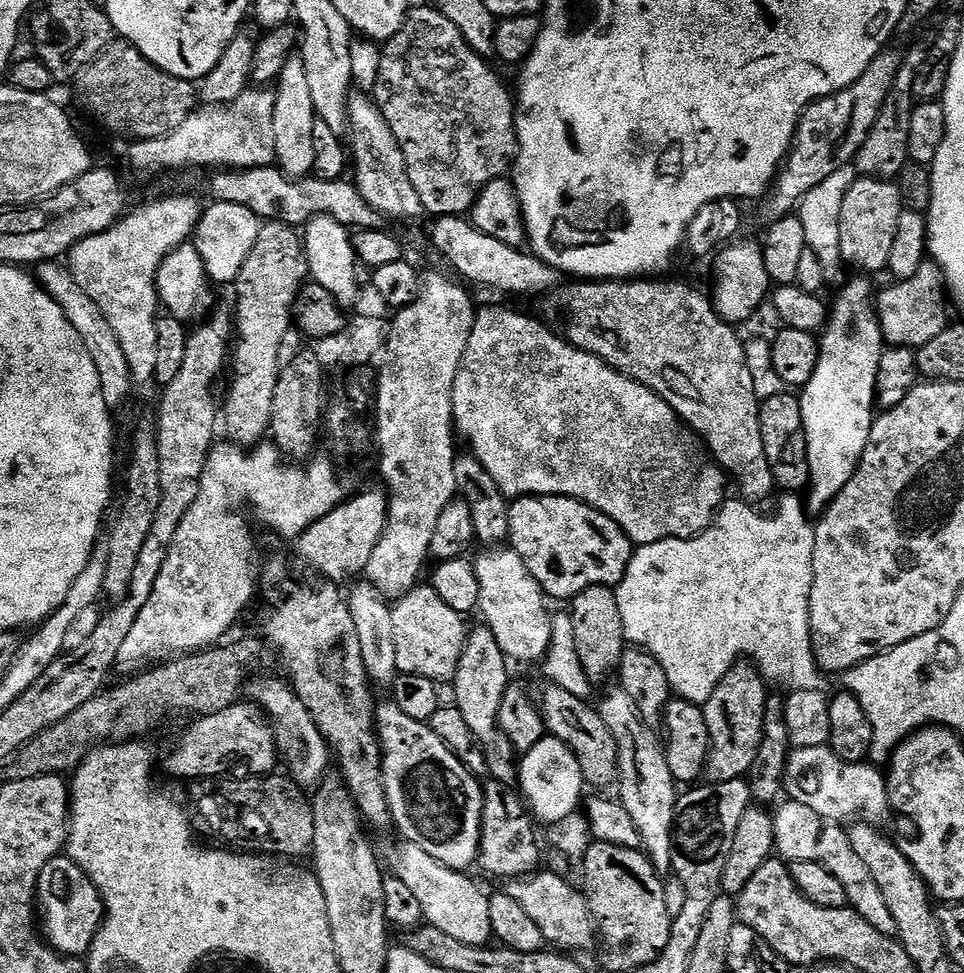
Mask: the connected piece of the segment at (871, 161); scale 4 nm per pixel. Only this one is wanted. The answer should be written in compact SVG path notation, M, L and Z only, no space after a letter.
M916 44L900 61L898 78L894 78L894 86L878 114L878 122L874 122L874 130L870 130L870 138L862 142L862 150L858 150L854 165L860 176L869 176L875 180L895 181L900 171L910 162L908 147L910 146L910 114L914 107L914 77L918 74L918 66L926 62L927 47Z

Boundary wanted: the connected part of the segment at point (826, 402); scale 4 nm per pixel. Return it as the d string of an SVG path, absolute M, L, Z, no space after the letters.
M849 279L848 283L835 293L836 301L831 301L828 323L818 336L820 357L818 366L814 368L814 378L810 378L810 382L806 382L806 386L799 393L802 422L808 443L808 465L810 466L809 485L806 489L806 508L812 514L822 514L832 505L834 498L838 498L838 494L842 494L842 486L846 486L846 482L850 482L850 478L854 478L862 454L866 450L866 442L870 438L874 419L872 408L874 409L876 404L878 362L882 358L886 345L884 331L880 328L880 318L876 315L874 291L872 292L872 284L868 280L871 279Z

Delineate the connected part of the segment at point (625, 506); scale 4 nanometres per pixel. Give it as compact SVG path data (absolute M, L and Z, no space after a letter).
M483 308L476 313L474 330L470 334L470 342L466 342L466 354L460 363L458 374L454 378L452 387L452 419L454 428L461 437L472 443L471 455L486 466L490 478L498 482L505 496L515 498L518 496L572 496L597 508L602 514L614 518L618 526L632 540L633 545L653 544L670 538L688 540L711 528L717 512L723 506L726 493L724 493L724 480L726 473L715 459L710 455L705 443L680 419L678 413L663 400L657 392L651 392L645 384L640 384L628 376L622 375L609 364L604 363L591 352L575 347L567 339L555 336L544 324L515 312L512 308Z

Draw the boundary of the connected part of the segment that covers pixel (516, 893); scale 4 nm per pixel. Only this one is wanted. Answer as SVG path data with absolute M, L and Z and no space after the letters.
M537 870L528 876L515 876L503 885L502 891L523 906L526 915L538 925L538 930L542 930L545 945L556 950L567 950L572 954L591 951L596 944L596 927L583 891L577 885L575 888L570 881L563 880L559 871L544 871Z

